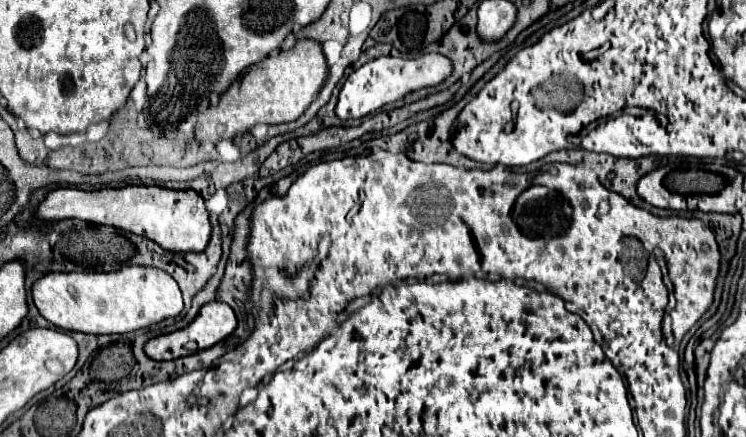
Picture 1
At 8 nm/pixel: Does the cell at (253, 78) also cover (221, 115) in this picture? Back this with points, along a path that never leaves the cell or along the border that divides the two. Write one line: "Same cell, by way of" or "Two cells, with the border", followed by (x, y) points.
Same cell, by way of (222, 116)

